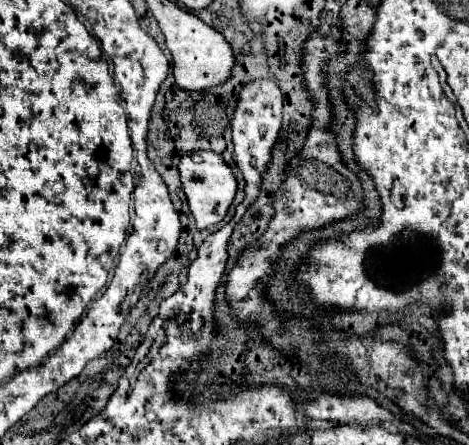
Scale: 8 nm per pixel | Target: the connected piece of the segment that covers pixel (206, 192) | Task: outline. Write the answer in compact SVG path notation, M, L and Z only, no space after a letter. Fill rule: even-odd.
M191 151L179 159L179 173L197 229L207 229L219 223L227 215L227 209L237 191L237 181L227 163L213 151Z

